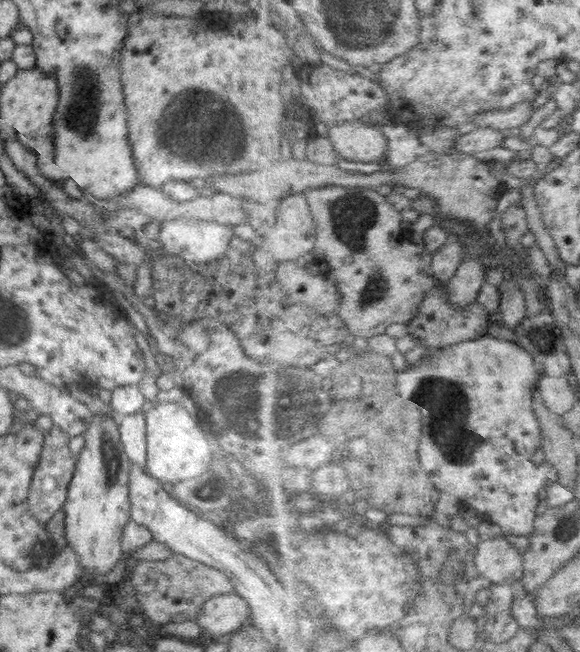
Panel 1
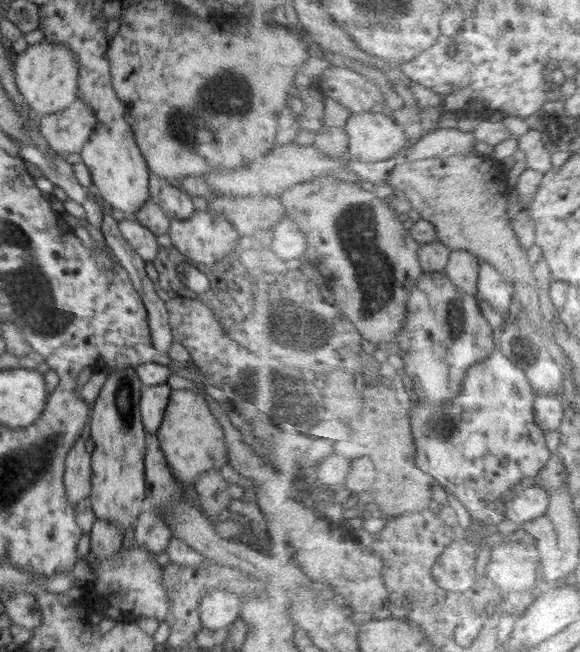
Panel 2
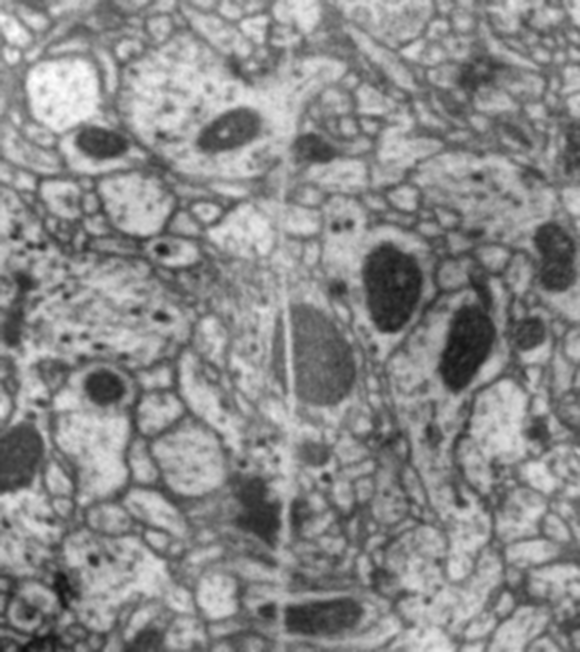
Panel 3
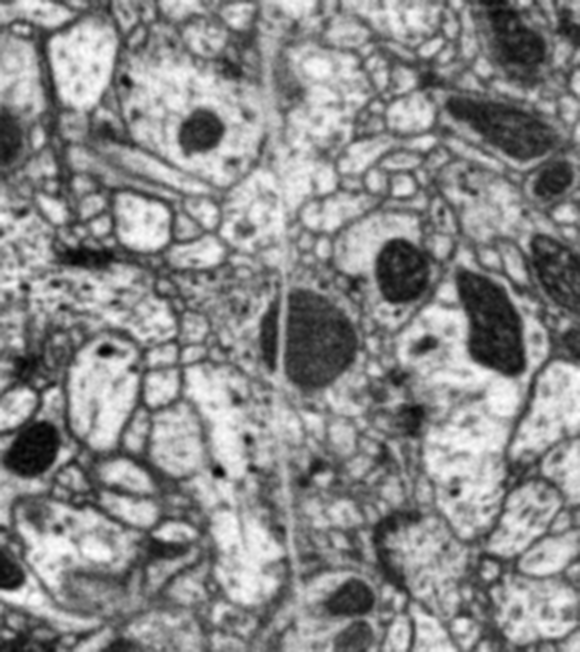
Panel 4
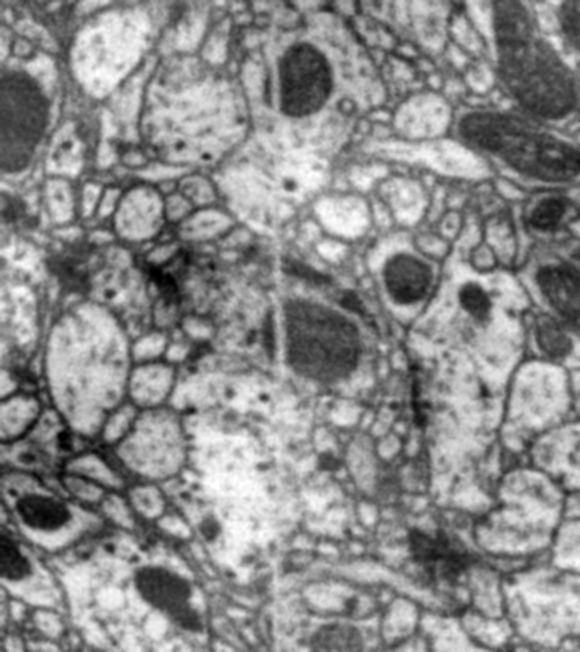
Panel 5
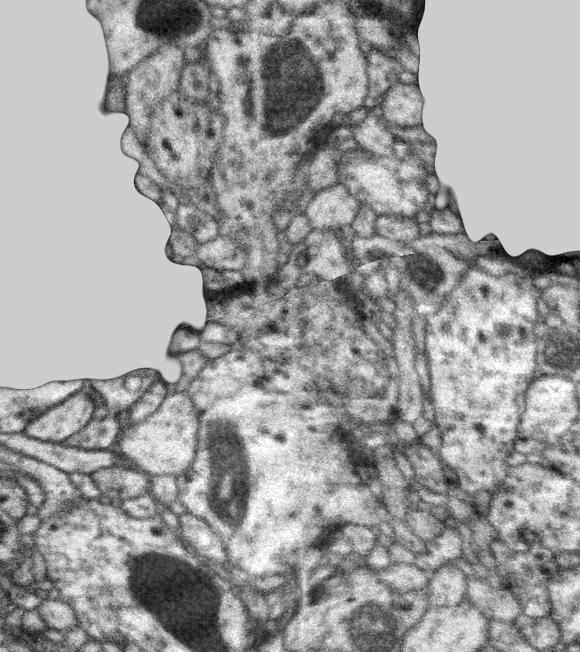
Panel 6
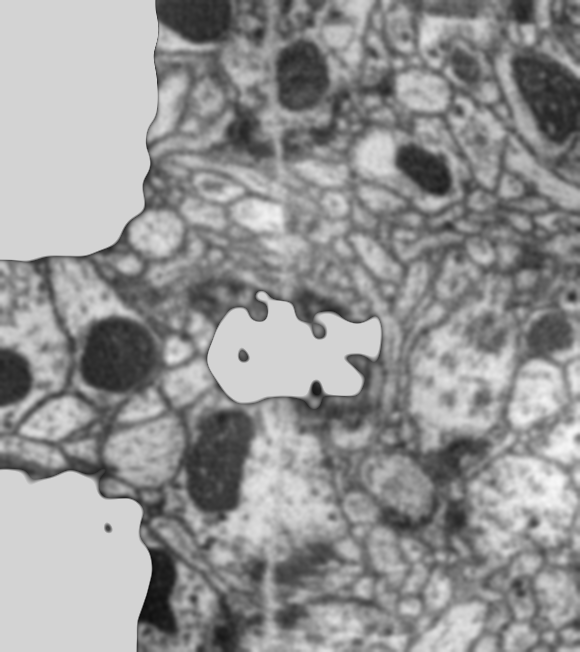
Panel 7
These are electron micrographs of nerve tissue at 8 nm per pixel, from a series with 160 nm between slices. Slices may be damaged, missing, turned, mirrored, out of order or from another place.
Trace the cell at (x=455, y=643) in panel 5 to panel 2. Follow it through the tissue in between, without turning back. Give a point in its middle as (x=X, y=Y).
(x=408, y=646)

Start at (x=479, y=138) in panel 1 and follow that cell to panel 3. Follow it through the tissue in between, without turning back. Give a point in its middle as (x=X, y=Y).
(x=416, y=147)

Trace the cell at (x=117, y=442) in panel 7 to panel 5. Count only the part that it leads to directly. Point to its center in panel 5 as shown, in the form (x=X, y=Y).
(x=153, y=451)

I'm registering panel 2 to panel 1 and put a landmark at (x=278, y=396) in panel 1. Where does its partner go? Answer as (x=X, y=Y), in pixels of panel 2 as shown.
(x=274, y=379)

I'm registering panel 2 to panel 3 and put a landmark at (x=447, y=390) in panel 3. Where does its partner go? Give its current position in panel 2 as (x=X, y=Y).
(x=451, y=364)

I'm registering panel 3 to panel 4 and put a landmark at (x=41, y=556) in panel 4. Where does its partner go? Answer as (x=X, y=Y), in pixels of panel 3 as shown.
(x=57, y=567)

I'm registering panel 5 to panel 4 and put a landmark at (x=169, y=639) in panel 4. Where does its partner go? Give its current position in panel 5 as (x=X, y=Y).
(x=168, y=620)

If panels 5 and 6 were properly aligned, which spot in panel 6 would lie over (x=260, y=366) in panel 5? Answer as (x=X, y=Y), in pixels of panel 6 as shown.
(x=273, y=363)

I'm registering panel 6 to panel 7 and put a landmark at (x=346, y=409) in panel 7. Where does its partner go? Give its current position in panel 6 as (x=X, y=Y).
(x=373, y=394)

